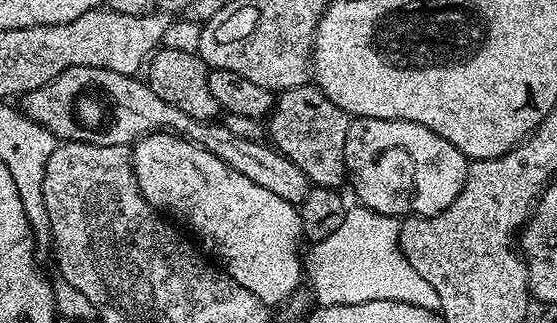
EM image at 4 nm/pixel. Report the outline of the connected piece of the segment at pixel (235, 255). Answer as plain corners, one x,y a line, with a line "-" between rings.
153,132
149,136
140,137
133,145
131,161
135,167
137,186
152,208
168,217
176,216
171,218
180,225
188,224
203,239
202,247
211,248
210,255
218,261
223,271
238,284
245,286
249,294
257,294
263,304
274,306
282,300
283,303
290,301
300,291
299,280
301,284
305,268
301,263
299,240
304,239
304,234
303,217
296,205
285,202
285,198
279,198
270,190
265,190
265,186
257,186
257,182
249,182
245,174
239,174
221,158
209,154
209,150
186,140
184,136
175,135
174,132

